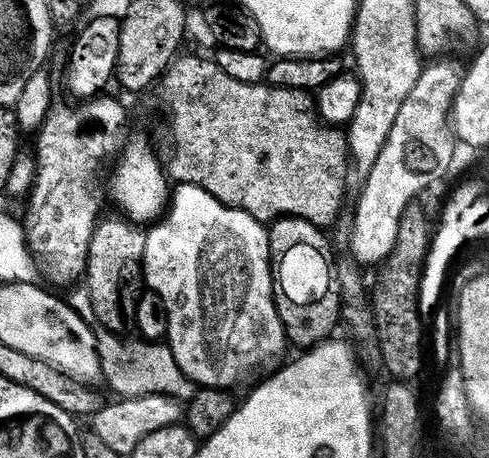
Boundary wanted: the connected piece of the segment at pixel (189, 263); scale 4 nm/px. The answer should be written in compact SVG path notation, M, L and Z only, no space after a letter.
M175 184L161 219L152 223L146 229L146 233L147 241L143 251L143 278L146 287L161 298L163 309L167 311L165 342L183 376L189 377L198 387L227 390L230 389L229 386L235 385L249 370L271 365L276 356L282 352L283 346L286 346L287 339L275 309L275 299L271 289L271 251L267 237L268 229L260 221L253 219L249 214L245 214L245 210L225 206L220 200L213 198L213 194L209 194L204 188L198 188L195 184Z

